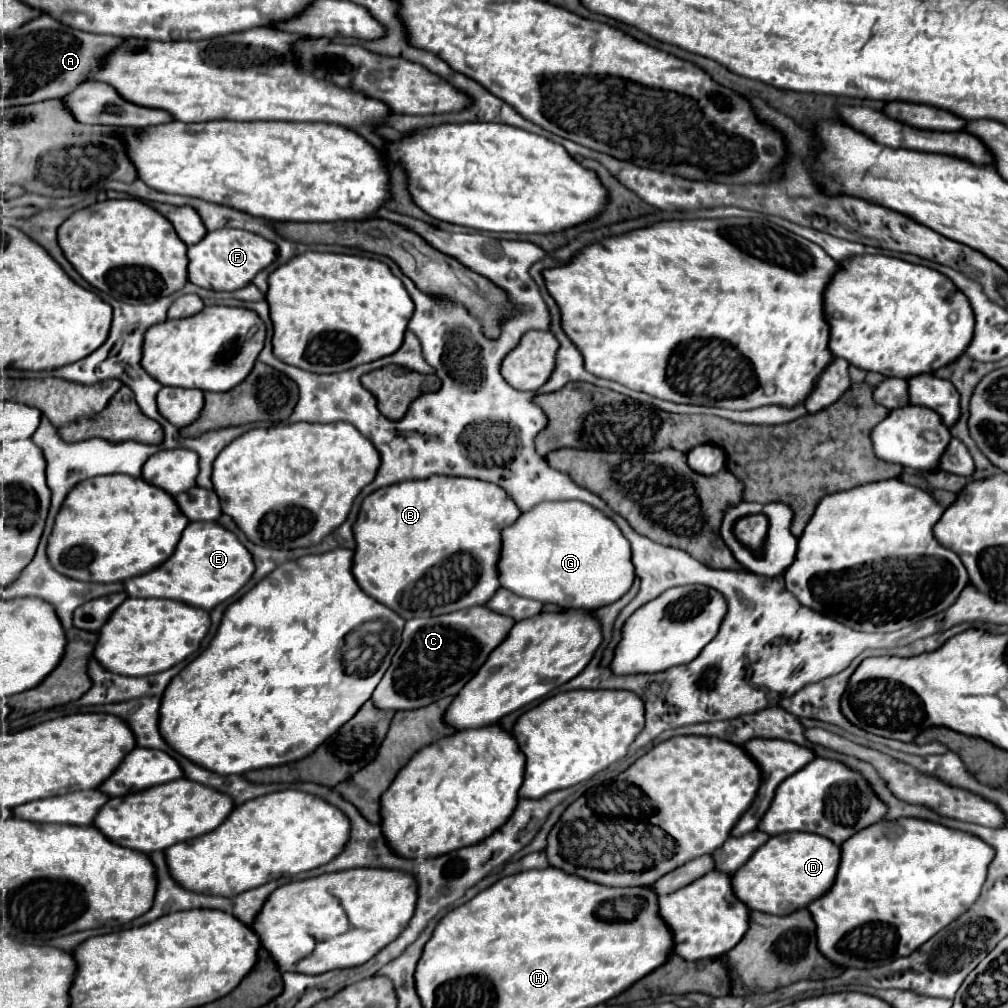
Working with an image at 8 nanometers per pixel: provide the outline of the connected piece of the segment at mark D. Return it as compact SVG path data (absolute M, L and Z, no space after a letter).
M783 833L771 837L771 841L767 841L743 869L735 871L733 889L753 911L791 915L795 909L807 907L809 901L815 901L833 887L839 863L841 847L831 839L815 833Z

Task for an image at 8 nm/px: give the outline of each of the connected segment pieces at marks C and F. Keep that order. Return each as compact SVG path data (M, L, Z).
M471 607L459 613L429 619L409 619L403 631L403 643L397 649L387 673L371 695L377 709L419 709L437 699L457 695L461 687L477 673L489 653L507 637L515 621L489 611Z
M219 229L207 233L199 243L191 245L189 257L189 281L213 291L237 291L247 287L259 271L271 265L277 257L277 245L255 233L241 229Z

